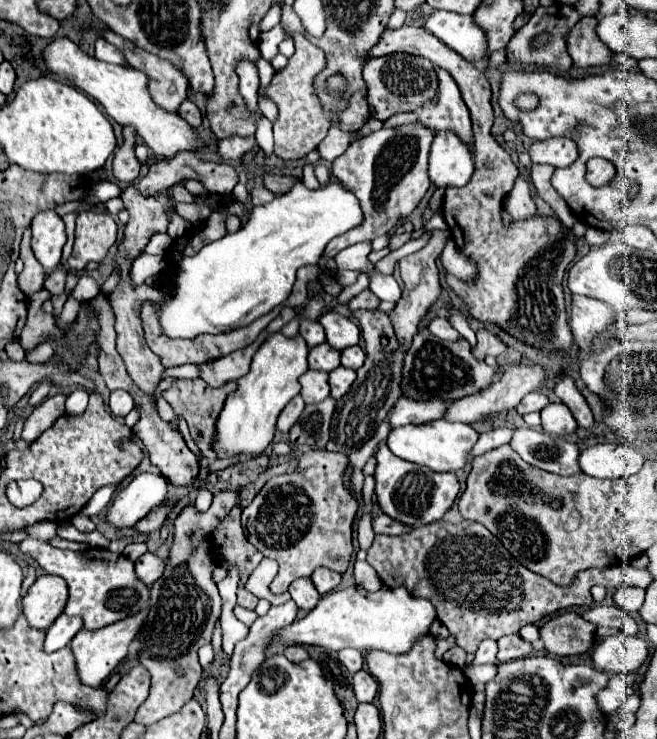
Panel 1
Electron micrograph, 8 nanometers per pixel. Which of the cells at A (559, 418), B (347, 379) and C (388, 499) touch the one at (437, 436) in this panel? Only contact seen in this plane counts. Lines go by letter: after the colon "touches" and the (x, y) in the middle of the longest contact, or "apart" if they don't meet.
A: apart
B: apart
C: touches (415, 462)

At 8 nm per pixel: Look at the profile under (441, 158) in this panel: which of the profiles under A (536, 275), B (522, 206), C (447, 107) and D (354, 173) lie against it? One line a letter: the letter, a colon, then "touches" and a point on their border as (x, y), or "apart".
A: touches (470, 177)
B: apart
C: touches (458, 138)
D: touches (427, 161)

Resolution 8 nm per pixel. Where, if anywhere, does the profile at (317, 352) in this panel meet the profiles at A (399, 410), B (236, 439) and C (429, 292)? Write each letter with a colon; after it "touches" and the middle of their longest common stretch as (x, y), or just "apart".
A: apart
B: touches (307, 358)
C: apart

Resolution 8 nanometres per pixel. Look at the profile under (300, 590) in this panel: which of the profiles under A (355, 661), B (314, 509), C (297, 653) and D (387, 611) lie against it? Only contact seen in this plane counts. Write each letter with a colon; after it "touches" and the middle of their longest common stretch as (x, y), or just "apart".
A: apart
B: touches (296, 578)
C: apart
D: touches (315, 604)

